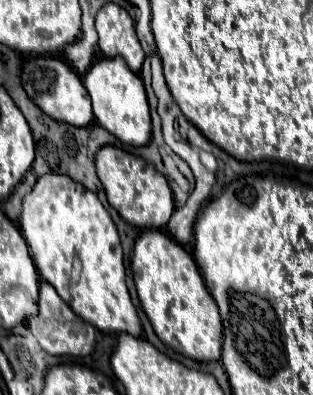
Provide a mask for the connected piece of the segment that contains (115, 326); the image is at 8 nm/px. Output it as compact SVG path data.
M48 173L24 195L20 229L40 277L54 285L84 321L106 333L124 331L140 337L142 327L126 287L120 237L96 193L84 189L68 175Z

